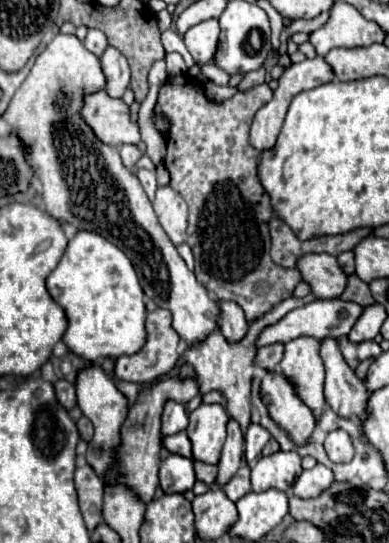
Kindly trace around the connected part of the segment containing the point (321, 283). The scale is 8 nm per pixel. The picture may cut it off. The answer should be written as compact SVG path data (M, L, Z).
M329 253L303 255L297 263L303 281L311 285L317 299L337 299L347 287L349 275L339 267L337 259Z

